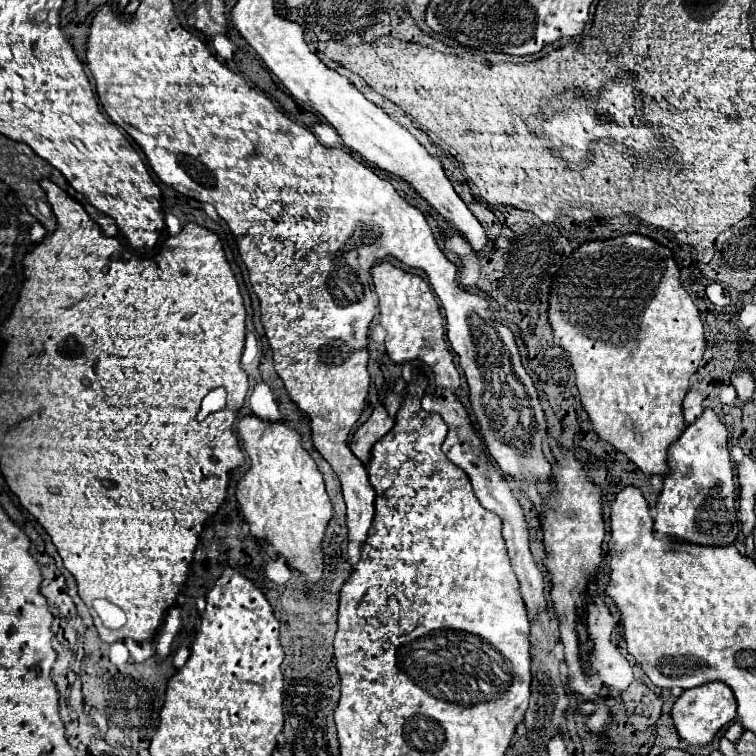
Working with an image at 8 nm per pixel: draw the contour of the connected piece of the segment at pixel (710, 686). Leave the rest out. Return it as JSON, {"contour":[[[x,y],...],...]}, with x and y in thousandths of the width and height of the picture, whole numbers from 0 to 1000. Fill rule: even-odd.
{"contour":[[[940,901],[940,903],[933,903],[927,909],[917,909],[911,914],[903,914],[901,922],[890,933],[888,948],[890,948],[890,956],[896,962],[896,970],[911,985],[930,988],[930,985],[940,983],[940,978],[948,972],[951,964],[956,964],[959,959],[972,954],[972,948],[975,948],[975,925],[959,903]]]}

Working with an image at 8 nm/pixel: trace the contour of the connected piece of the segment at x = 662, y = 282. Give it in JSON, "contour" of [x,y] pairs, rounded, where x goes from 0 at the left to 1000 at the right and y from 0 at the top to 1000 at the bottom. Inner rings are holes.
{"contour":[[[827,308],[811,316],[784,316],[784,319],[774,319],[769,321],[758,335],[747,337],[731,374],[729,374],[729,388],[726,388],[726,430],[731,435],[731,451],[737,456],[745,459],[745,464],[753,470],[755,475],[755,485],[761,491],[761,507],[769,522],[769,533],[774,538],[774,544],[782,552],[784,560],[784,570],[803,583],[806,589],[811,589],[813,594],[819,594],[821,599],[827,599],[851,626],[872,626],[880,628],[882,626],[882,591],[898,581],[901,570],[906,567],[906,554],[903,554],[903,528],[911,517],[911,504],[914,496],[922,491],[930,467],[933,467],[933,440],[930,440],[930,427],[925,419],[925,409],[917,401],[917,396],[911,393],[911,388],[901,380],[898,374],[898,351],[893,348],[892,337],[888,329],[882,329],[880,324],[869,321],[866,316],[858,316],[848,308]]]}

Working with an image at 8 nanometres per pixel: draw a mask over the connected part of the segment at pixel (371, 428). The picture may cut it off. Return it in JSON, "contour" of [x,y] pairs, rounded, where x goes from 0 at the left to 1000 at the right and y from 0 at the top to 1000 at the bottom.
{"contour":[[[507,536],[496,538],[493,549],[488,552],[488,557],[480,560],[480,562],[472,567],[472,573],[467,575],[467,583],[464,583],[464,589],[462,589],[464,597],[467,597],[467,602],[475,604],[478,612],[488,615],[493,589],[496,589],[507,575],[512,575],[517,567],[520,567],[520,554],[512,549],[509,538],[507,538]]]}

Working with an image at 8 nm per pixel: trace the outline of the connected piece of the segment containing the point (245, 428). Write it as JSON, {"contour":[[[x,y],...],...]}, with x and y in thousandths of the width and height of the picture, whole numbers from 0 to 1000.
{"contour":[[[327,546],[316,554],[313,570],[321,586],[321,597],[329,604],[329,620],[313,636],[313,665],[324,681],[324,689],[332,694],[332,708],[337,713],[348,713],[364,724],[369,734],[380,739],[385,750],[398,755],[409,771],[409,776],[425,766],[427,755],[427,705],[440,681],[438,663],[433,657],[427,631],[414,610],[414,604],[401,594],[401,581],[393,567],[388,567],[380,557],[351,557],[335,546]]]}

